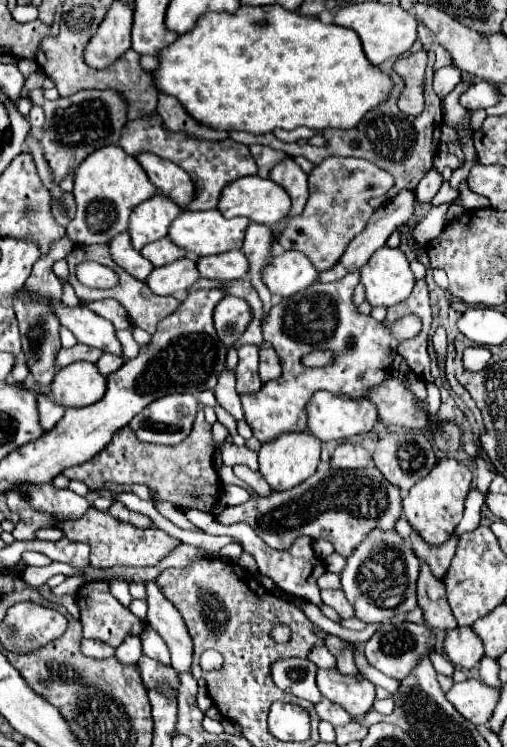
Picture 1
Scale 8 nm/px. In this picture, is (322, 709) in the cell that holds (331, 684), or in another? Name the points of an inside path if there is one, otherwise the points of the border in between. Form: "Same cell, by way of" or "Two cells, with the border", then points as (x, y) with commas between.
Two cells, with the border (323, 698), (329, 699), (330, 701), (332, 701), (332, 703), (337, 703), (338, 705), (341, 705), (353, 718)

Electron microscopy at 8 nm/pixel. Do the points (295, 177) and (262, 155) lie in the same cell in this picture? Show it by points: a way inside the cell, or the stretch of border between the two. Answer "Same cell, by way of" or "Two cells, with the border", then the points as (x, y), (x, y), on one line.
Two cells, with the border (269, 178), (270, 171), (272, 171), (272, 169), (283, 158), (286, 158), (287, 156)

